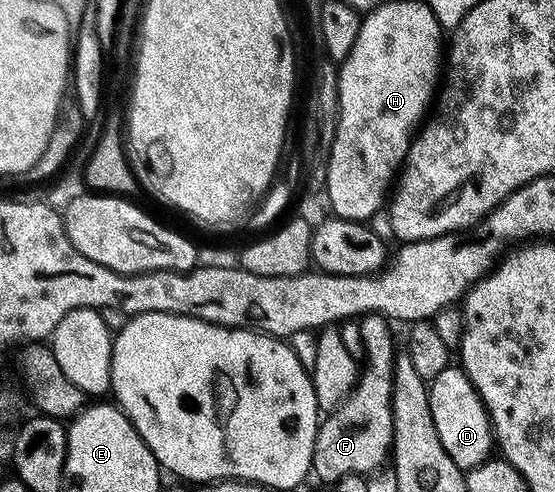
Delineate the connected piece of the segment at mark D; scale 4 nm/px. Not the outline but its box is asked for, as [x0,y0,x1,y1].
[428,365,494,473]

